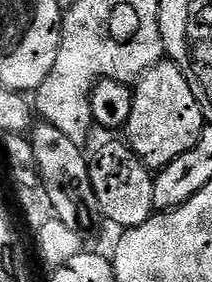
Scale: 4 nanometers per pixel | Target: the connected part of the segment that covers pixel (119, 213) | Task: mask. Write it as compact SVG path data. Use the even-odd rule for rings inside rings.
M126 142L105 144L96 153L95 159L93 155L90 165L89 181L93 181L93 193L97 197L99 214L104 220L107 218L109 222L116 223L119 229L126 229L149 221L156 214L153 201L155 175L152 168L146 167Z

